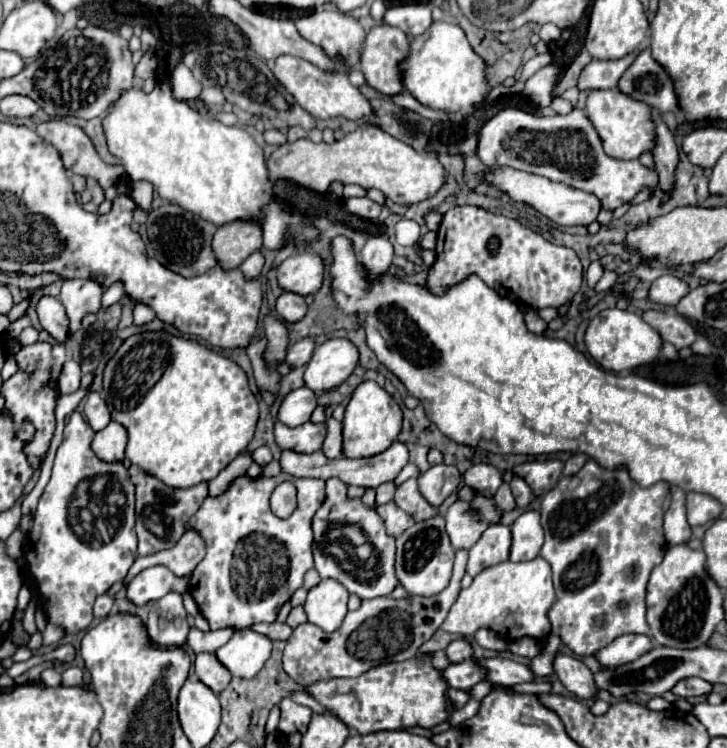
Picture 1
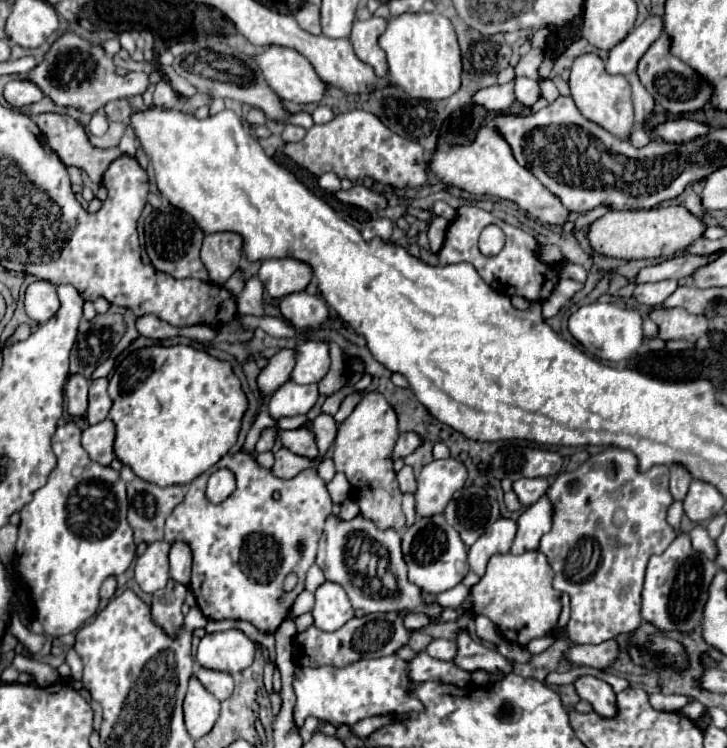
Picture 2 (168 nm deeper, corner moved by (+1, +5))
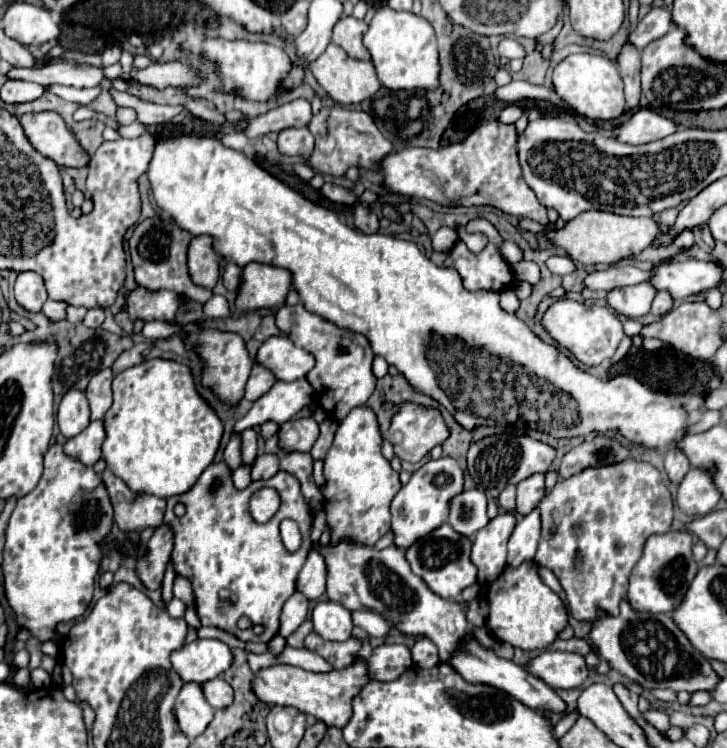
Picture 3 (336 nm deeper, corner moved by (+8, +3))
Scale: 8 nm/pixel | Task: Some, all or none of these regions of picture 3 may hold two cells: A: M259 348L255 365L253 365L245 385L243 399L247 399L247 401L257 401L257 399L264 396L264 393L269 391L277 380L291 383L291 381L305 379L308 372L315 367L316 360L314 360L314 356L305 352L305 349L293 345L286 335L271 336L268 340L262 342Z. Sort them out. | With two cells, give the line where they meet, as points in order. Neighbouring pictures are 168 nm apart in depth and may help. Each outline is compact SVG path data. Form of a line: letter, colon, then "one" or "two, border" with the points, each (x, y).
A: two, border (256, 362), (260, 362), (269, 368), (277, 379)

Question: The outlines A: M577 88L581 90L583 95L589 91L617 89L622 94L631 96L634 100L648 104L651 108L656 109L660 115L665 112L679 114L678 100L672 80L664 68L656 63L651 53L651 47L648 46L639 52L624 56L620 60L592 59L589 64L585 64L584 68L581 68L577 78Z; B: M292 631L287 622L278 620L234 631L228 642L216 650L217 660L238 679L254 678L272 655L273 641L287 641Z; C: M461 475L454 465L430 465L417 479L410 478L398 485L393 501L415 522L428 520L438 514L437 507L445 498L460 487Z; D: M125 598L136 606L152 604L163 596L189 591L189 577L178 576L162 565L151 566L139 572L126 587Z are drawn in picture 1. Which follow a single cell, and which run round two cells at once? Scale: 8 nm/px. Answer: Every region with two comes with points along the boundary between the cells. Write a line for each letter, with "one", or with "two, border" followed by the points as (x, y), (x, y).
A: two, border (638, 52), (616, 81), (617, 88)
B: two, border (250, 627), (267, 635), (272, 641)
C: two, border (417, 479), (416, 482), (421, 495), (436, 507)
D: one

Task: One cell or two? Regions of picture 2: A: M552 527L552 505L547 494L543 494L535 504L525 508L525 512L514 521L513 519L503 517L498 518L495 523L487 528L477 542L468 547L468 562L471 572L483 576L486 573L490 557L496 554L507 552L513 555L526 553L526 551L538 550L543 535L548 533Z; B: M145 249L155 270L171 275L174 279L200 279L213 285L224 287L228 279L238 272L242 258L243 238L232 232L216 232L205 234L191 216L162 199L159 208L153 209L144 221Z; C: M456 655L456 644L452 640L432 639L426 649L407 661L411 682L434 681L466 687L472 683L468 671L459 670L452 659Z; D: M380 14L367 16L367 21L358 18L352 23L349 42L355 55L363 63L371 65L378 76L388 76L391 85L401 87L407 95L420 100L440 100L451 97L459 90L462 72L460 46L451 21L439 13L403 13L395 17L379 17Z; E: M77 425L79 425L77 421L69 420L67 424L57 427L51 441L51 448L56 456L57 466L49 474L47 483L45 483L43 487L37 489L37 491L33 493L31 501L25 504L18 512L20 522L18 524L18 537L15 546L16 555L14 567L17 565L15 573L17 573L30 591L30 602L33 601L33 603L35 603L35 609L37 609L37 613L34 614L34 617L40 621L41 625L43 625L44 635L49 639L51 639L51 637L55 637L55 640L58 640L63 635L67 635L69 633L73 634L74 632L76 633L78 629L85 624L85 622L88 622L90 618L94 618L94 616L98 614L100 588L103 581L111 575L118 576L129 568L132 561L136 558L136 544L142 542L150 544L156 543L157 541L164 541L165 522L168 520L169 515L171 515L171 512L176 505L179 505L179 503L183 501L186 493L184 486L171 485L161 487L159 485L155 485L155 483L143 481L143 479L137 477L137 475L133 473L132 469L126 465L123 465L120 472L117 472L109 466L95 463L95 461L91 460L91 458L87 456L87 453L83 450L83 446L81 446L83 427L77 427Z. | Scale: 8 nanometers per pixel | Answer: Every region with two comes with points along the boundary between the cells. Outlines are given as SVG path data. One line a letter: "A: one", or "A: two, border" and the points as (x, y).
A: two, border (516, 521), (516, 531), (509, 549), (510, 551)
B: two, border (206, 234), (202, 238), (199, 247), (199, 257), (207, 272), (207, 280)
C: two, border (424, 649), (433, 658), (451, 661)
D: two, border (387, 17), (386, 27), (378, 37), (377, 42), (385, 55), (388, 75)
E: two, border (119, 472), (119, 477), (125, 483), (127, 499), (126, 521), (132, 531), (135, 544)

